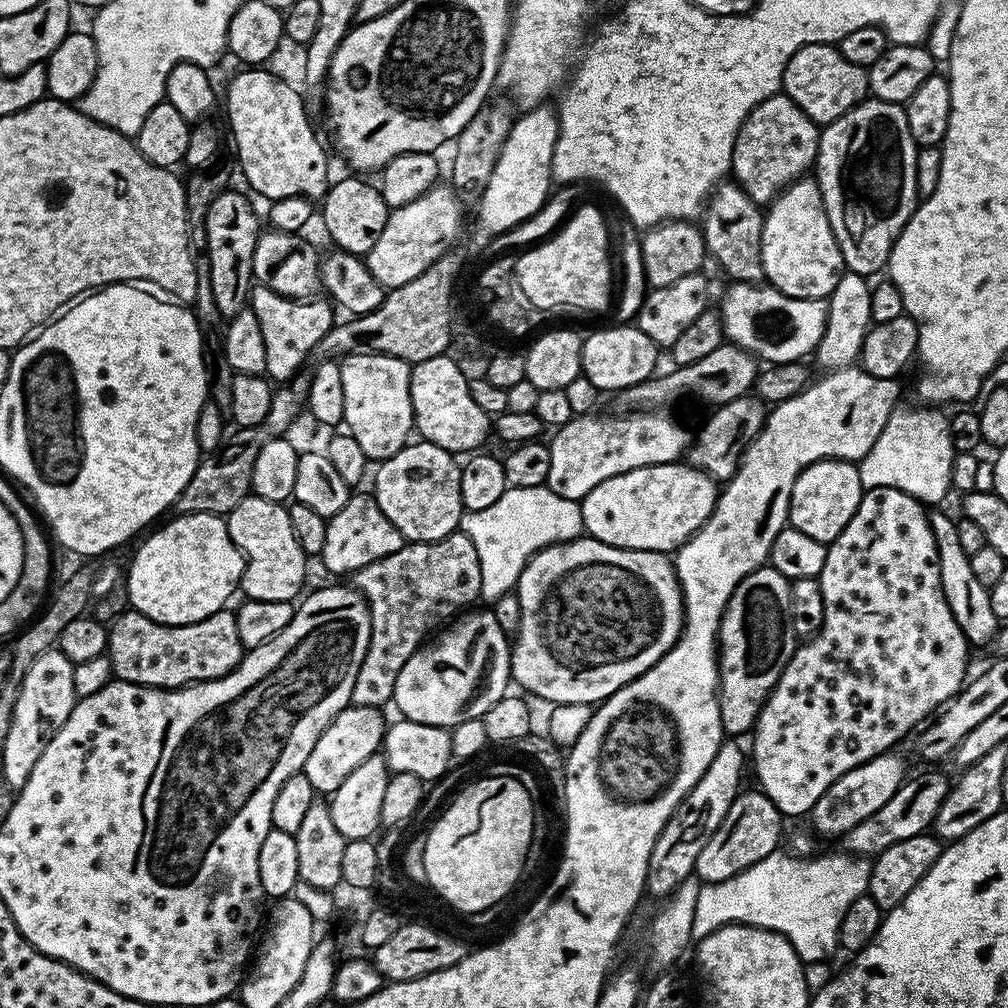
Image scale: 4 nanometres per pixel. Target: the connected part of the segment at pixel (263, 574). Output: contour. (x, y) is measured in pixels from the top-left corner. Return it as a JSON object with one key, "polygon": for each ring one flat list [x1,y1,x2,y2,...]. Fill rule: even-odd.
{"polygon":[[249,494,234,506,226,519,230,538,240,547,240,553,245,558,244,576,240,580,239,591,245,592,243,595,250,600,295,601,305,591,304,571,307,570,309,561,302,546,298,546,298,538,294,538,294,526,290,526,287,507,279,500,267,500]]}

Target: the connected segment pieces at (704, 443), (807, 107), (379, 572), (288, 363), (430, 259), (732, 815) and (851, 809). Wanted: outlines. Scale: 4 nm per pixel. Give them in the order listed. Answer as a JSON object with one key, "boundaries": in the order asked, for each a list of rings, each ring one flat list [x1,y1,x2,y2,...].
{"boundaries":[[[749,394,734,398,728,404,719,405,716,412,700,428,700,433,695,433,694,443,686,453,687,463,701,472,712,477,717,482,727,482,736,475,740,466,740,457,748,449,748,444,764,428,766,419,766,405,759,396]],[[802,44,786,62,782,92,800,107,802,114,823,126,842,118,869,95,868,74,862,66,842,58,836,44]],[[457,530,435,542,405,543,394,554,378,562,370,562,370,566,355,572,354,580,356,591,364,595,370,610,370,646,354,682,352,704,383,709,384,703,392,700,402,666,410,662,421,644,425,643,426,637,435,633,445,622,451,621,461,610,475,605,472,604,475,600,481,599,482,570,478,562,478,550,474,550,474,542,470,542,466,533]],[[253,287,250,307,258,314,262,338,266,341,266,373,273,381,285,382,303,369,309,363,314,346,322,342,334,325,333,305,327,299,320,299,291,300,269,288]],[[437,186,430,189,422,198,401,208,389,211,386,230,382,238,374,242,368,251,366,263,370,274,385,290,405,286,441,258,449,247,461,239,460,223,464,220,462,207,451,187]],[[759,790,741,791,740,795,734,798,730,810,726,810,722,826,718,826,710,842,702,846,702,854,698,854,695,875,701,881,713,884,726,878,734,878,734,874,754,866,754,862,766,858,781,847,780,823,782,823,780,812,774,806,774,802,770,802,767,794]],[[896,750,883,752,880,756,870,758,870,762,850,770,850,774,842,774,842,778,838,778,838,782,834,782,834,786,830,786,830,790,826,790,826,794,822,794,818,802,814,802,810,813,811,827,821,837,843,838,850,830,854,830,854,826,858,826,858,822,866,822,866,818,870,818,874,810,882,810,882,806,886,806,886,802,894,798,906,779,904,760,898,753]]]}

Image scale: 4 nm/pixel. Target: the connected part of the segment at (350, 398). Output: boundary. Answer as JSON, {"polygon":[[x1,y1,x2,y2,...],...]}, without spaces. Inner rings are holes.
{"polygon":[[354,353,339,361,342,391,346,394,344,424,362,446,369,461,379,462,398,454,414,432,414,410,410,396,412,370,408,362,378,353]]}

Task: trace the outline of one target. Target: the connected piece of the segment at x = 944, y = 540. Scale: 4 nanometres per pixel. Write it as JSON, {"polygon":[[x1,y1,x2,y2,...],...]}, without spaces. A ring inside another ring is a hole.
{"polygon":[[932,510,926,521,926,527,932,533,932,543,938,550,938,566,942,578,942,594,946,594,946,602,950,606,950,614,954,614,954,622,962,630,969,645,991,645,996,639,998,621,994,614,994,606,990,606,990,590,978,583,978,577,970,566,970,556,958,539,958,526,953,517,948,517,944,510]]}

